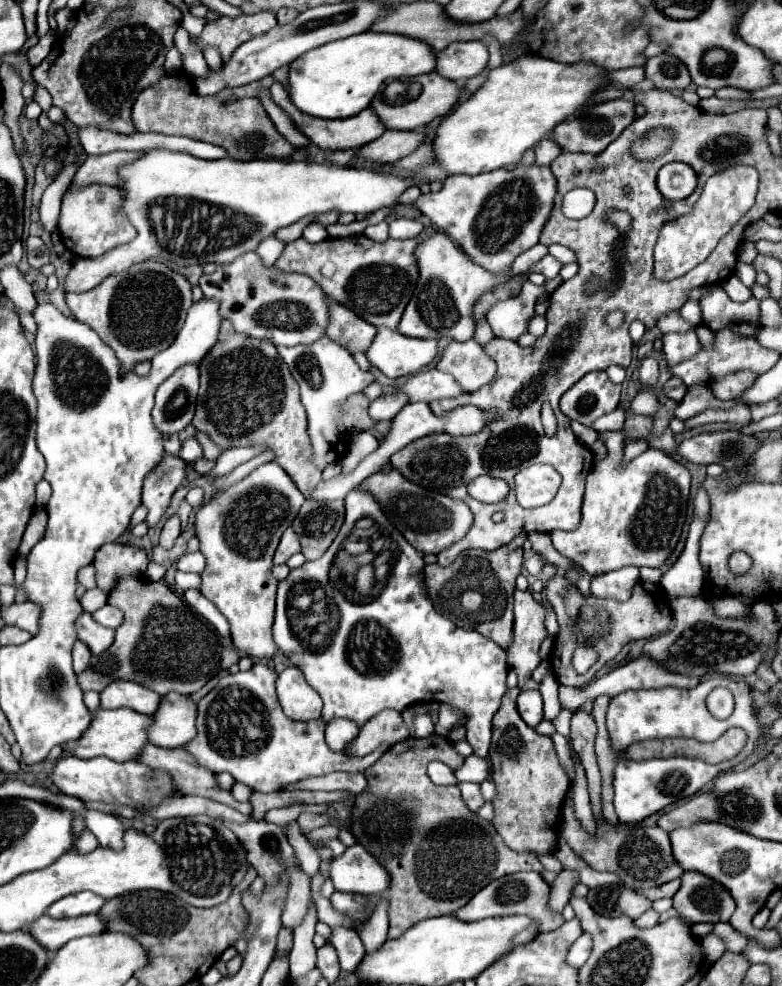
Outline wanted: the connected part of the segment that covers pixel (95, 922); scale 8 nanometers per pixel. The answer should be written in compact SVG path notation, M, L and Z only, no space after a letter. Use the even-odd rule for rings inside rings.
M90 913L70 919L52 919L42 915L40 919L32 921L26 927L40 945L44 945L48 951L56 951L62 945L66 945L70 939L102 933L106 929L106 919L100 913L94 915Z

